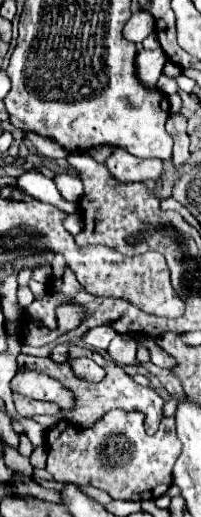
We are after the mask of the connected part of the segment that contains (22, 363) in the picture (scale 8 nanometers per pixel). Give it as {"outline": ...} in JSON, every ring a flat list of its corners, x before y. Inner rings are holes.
{"outline":[[69,346,69,352,67,352,67,360,65,362,55,362,51,358,37,358,37,356,27,356,27,354,19,354,17,356,17,364,19,364,19,372,41,372,41,374,47,374,55,380,59,380,65,388,69,388,73,394,75,394,75,406,71,410,63,410,65,416,69,418,69,422,73,422,75,426,81,426,81,428,87,428,89,424,93,424,97,418,101,418,107,410,113,410,113,408,123,408,123,410,139,410,145,414,145,430,147,434,155,434,157,432,157,426,163,418,163,398,153,390,153,388,145,388,145,386,139,386,133,376,129,376,121,366,117,366,113,360,107,360,103,358,99,352,97,352,97,362,99,366,107,372,105,378,101,382,87,382,83,378,77,378,73,368,71,368,71,360,73,358,79,358,79,356,89,356,89,350,83,348,83,346]]}

